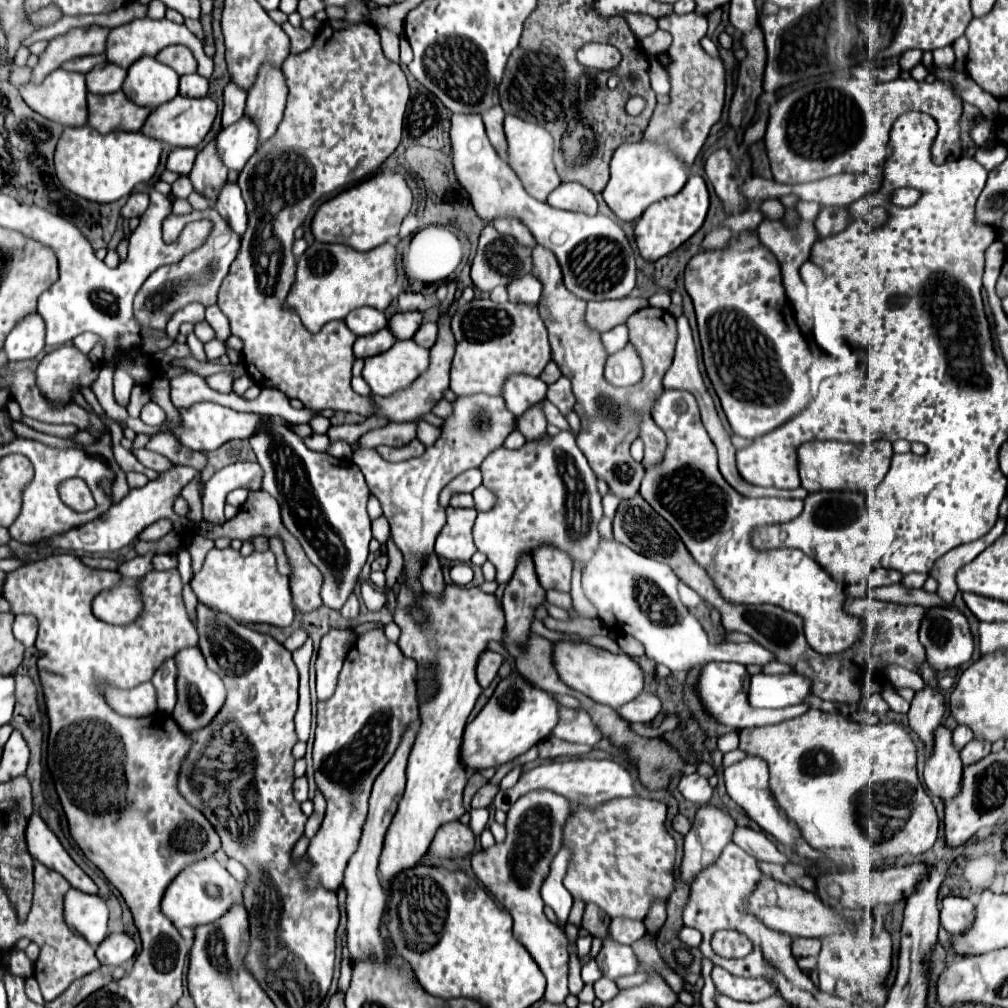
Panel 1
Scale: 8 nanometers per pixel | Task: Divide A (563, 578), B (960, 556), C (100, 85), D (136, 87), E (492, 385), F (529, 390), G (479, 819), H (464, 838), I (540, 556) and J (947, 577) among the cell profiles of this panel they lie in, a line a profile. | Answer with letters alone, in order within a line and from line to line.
A I
B J
C
D
E
F
G
H

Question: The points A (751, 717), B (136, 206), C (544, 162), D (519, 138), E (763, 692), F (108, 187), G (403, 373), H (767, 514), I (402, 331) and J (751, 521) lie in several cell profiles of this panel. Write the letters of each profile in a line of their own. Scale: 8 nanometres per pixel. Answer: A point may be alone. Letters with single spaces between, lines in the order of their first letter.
A
B
C D
E
F
G
H J
I

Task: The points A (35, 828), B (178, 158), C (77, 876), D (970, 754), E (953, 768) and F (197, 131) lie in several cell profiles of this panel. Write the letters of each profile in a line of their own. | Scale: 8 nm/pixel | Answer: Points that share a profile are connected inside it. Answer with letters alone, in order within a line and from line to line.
A C
B
D
E
F

